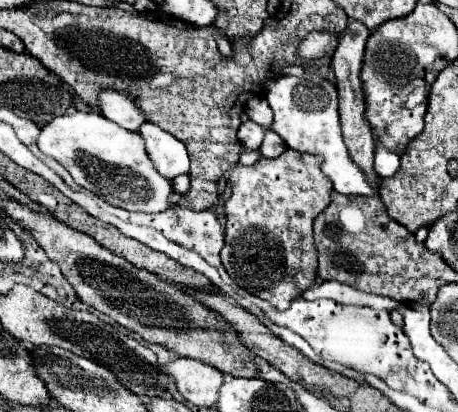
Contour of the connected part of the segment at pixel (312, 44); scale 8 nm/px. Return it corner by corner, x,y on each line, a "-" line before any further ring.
311,32
309,38
301,44
299,54
303,58
325,56
325,54
333,54
335,46
337,46
337,36
333,36
329,32

